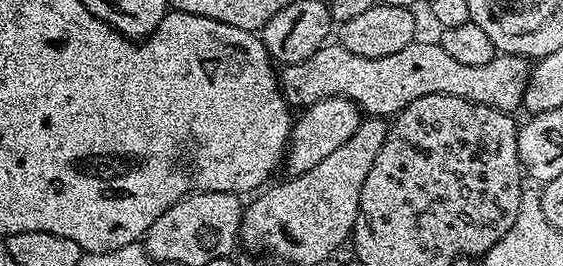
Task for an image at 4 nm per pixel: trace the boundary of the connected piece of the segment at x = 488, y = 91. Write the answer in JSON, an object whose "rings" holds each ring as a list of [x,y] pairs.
{"rings":[[[423,39],[394,51],[394,55],[382,55],[382,59],[366,59],[346,51],[338,43],[323,45],[310,59],[302,59],[297,65],[286,65],[279,70],[280,91],[289,106],[307,107],[323,97],[345,97],[365,114],[381,119],[391,118],[422,95],[458,95],[494,107],[503,113],[515,114],[524,103],[528,76],[532,74],[529,58],[516,53],[500,53],[490,63],[470,67],[450,59],[439,43],[432,45]]]}

